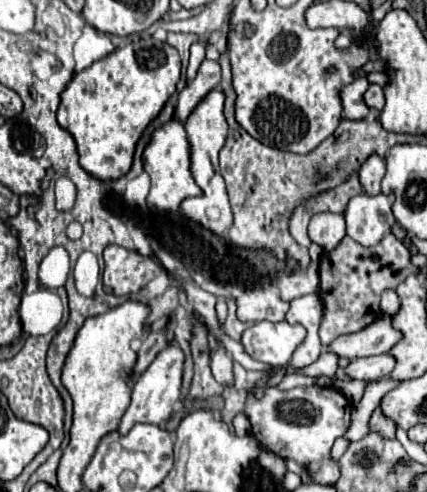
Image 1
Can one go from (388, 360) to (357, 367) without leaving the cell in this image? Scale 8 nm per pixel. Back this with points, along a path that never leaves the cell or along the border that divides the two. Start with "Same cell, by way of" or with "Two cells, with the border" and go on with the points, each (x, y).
Same cell, by way of (372, 369)

